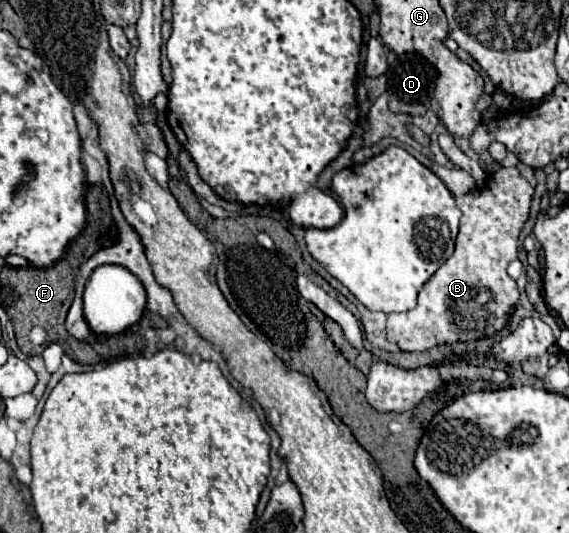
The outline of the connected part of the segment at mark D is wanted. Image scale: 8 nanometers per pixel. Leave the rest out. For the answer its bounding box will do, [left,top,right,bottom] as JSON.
[388,55,436,117]

